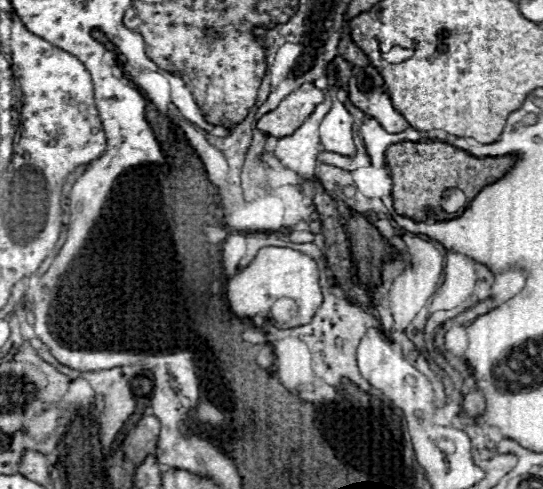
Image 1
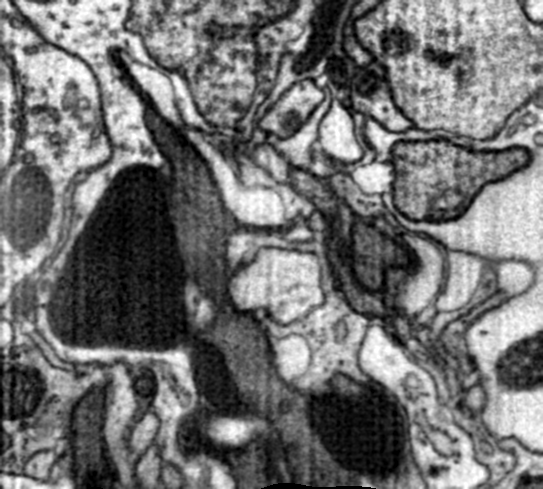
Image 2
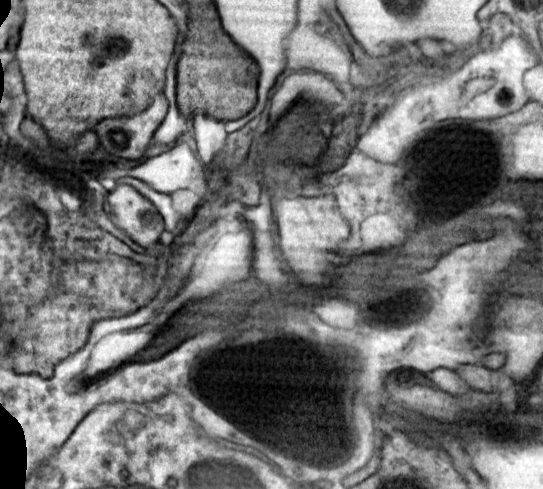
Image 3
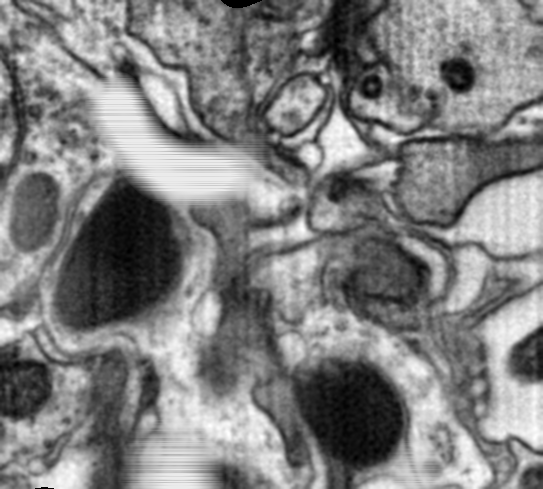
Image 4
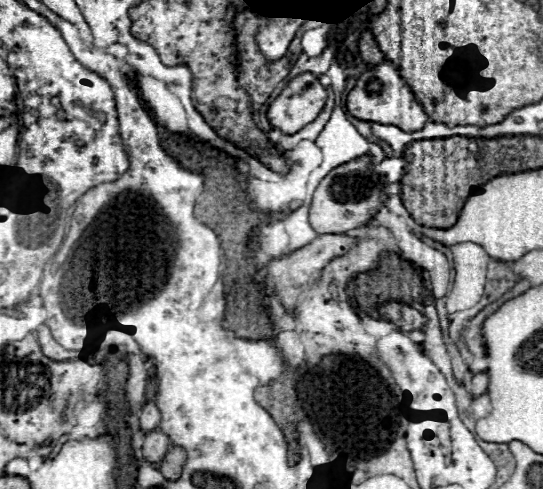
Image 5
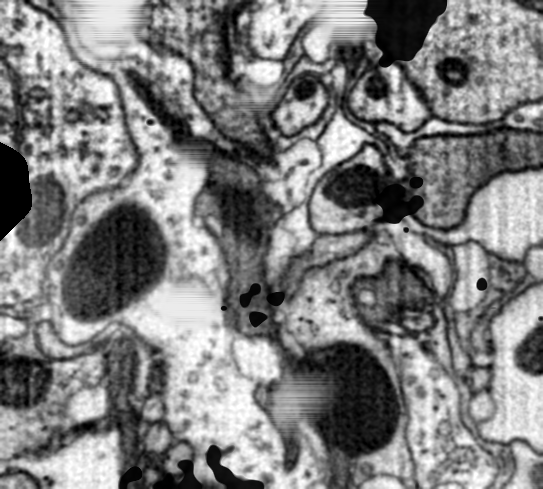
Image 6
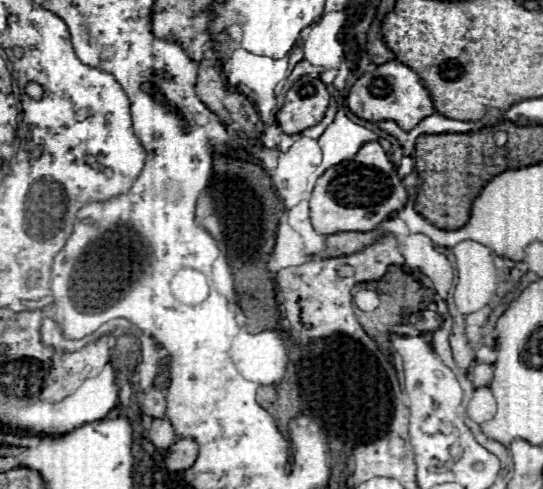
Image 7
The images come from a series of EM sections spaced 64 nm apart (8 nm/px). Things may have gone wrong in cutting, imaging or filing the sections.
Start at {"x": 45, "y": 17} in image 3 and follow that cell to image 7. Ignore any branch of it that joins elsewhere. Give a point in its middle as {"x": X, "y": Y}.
{"x": 485, "y": 52}

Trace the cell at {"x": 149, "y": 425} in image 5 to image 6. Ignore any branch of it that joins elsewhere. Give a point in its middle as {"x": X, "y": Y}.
{"x": 153, "y": 412}

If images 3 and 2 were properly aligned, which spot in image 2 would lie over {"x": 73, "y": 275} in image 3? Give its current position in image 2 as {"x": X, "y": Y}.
{"x": 230, "y": 48}

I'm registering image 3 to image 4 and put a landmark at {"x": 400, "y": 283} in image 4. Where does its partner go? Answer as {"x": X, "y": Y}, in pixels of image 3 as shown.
{"x": 317, "y": 118}

